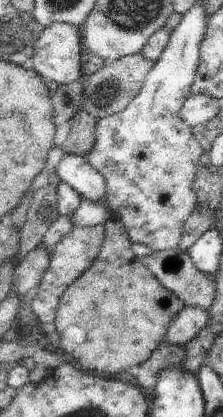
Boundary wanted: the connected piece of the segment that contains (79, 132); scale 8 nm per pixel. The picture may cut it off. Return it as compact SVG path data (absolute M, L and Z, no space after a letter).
M81 109L71 119L71 129L69 129L69 135L67 139L59 145L59 151L63 155L84 156L85 158L89 155L89 151L93 149L95 145L95 131L98 120L95 117L89 116Z

